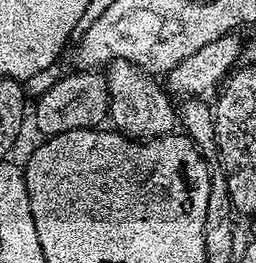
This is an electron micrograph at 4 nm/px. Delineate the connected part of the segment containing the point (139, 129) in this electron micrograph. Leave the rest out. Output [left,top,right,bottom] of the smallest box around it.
[106,60,177,140]

